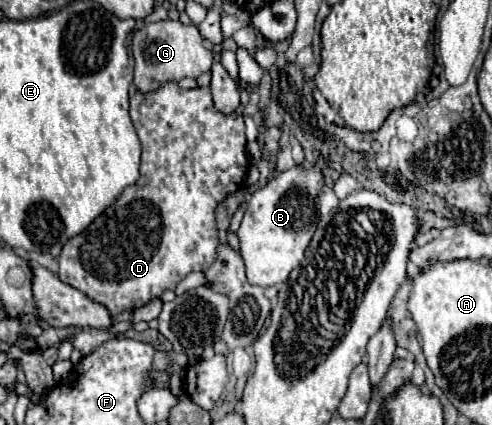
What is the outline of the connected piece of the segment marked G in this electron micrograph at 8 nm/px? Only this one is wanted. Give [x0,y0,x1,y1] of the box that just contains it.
[131,20,213,92]

